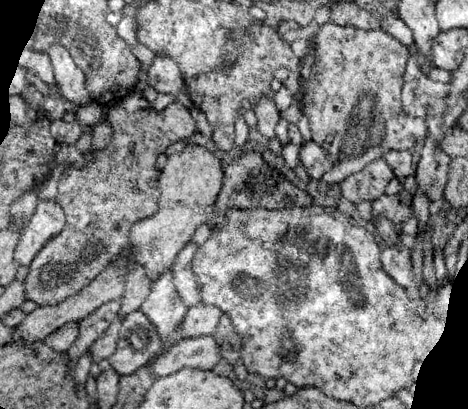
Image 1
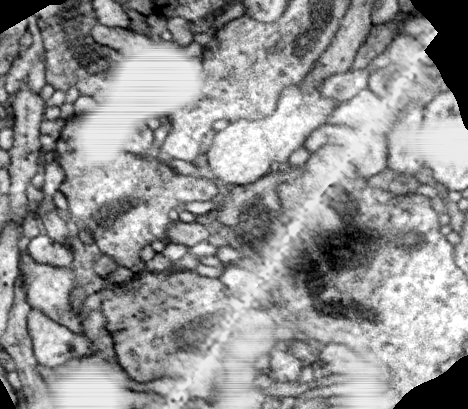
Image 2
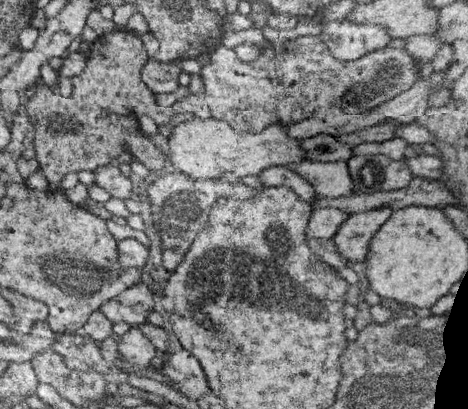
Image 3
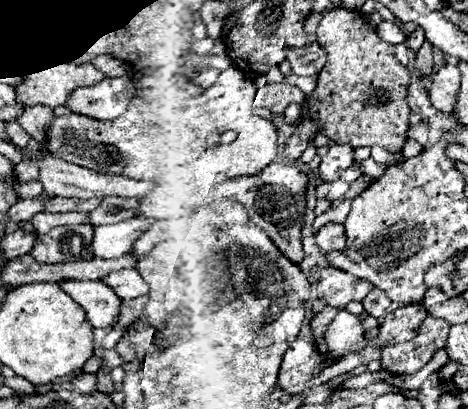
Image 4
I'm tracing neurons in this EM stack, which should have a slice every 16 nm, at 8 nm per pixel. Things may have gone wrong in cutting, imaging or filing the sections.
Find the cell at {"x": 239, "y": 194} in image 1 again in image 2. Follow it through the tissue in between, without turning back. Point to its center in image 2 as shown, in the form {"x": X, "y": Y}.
{"x": 251, "y": 212}

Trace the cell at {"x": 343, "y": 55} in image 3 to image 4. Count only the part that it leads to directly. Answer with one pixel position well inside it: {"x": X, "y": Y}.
{"x": 106, "y": 100}

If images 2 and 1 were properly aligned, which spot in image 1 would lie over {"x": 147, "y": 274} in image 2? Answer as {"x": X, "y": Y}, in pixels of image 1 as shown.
{"x": 302, "y": 70}

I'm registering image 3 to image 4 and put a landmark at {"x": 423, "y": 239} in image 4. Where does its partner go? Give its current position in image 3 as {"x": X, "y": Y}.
{"x": 40, "y": 272}

